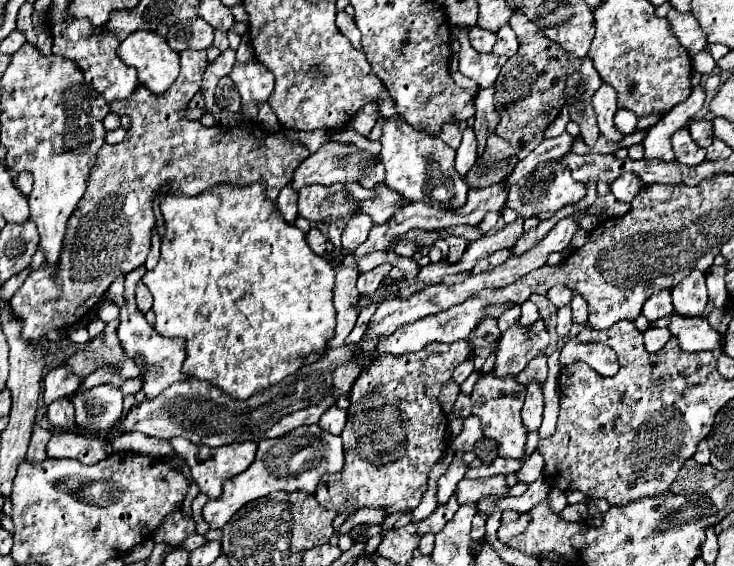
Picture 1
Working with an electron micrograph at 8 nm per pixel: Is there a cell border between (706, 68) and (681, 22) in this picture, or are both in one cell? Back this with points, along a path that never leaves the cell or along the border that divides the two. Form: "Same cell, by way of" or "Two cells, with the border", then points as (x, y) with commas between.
Two cells, with the border (691, 56), (694, 56), (696, 53), (698, 53), (698, 51), (703, 50), (703, 48), (707, 46)

